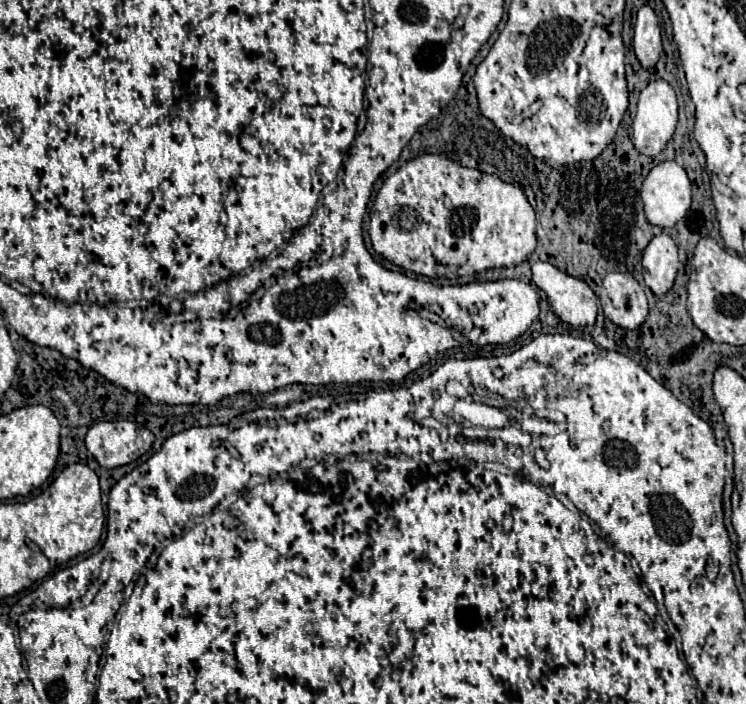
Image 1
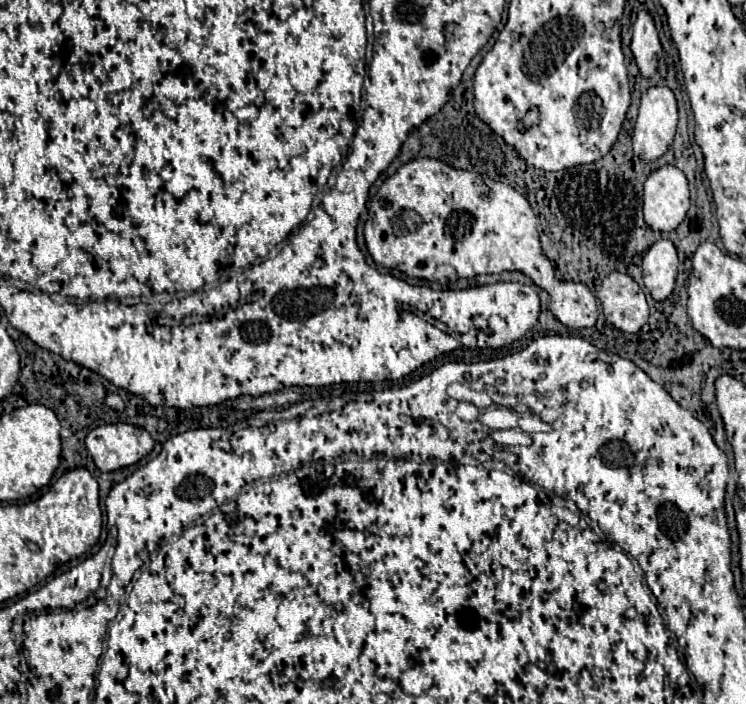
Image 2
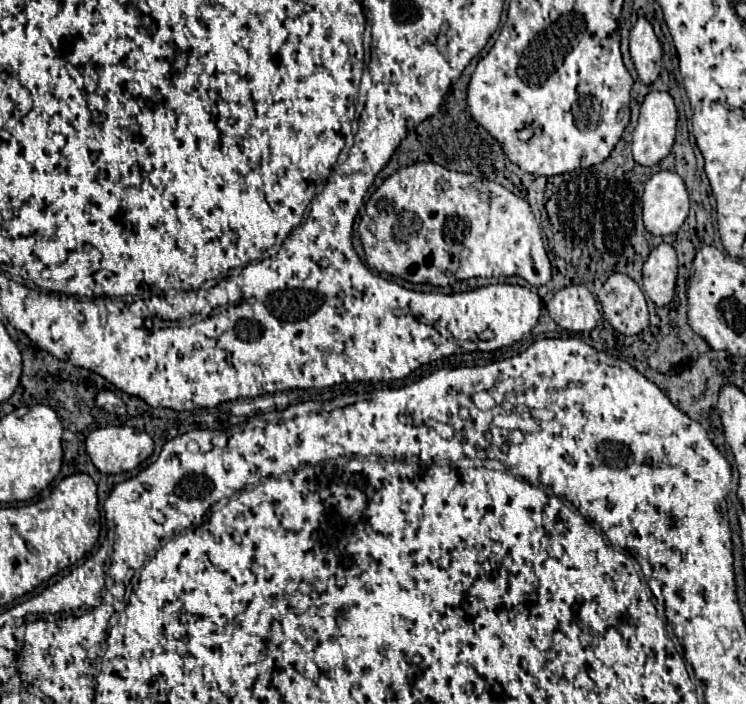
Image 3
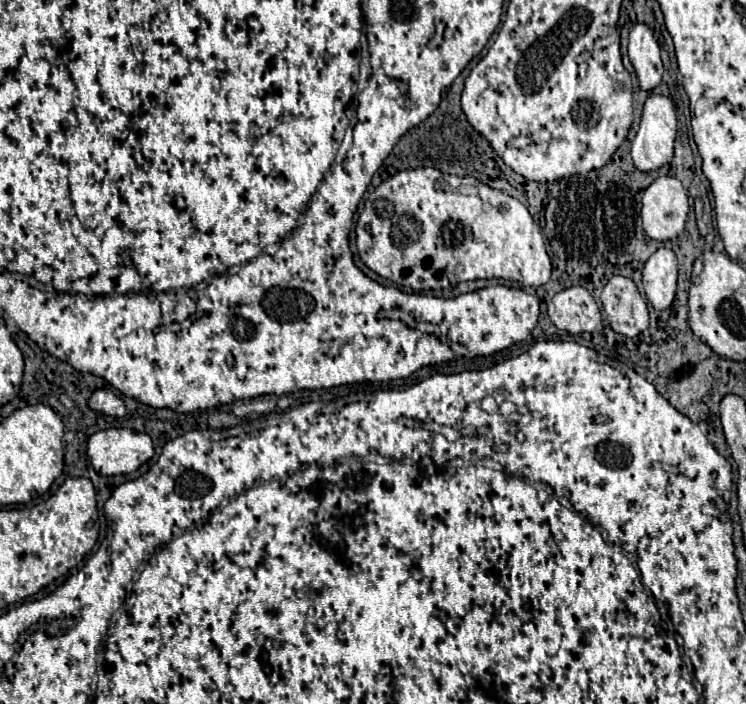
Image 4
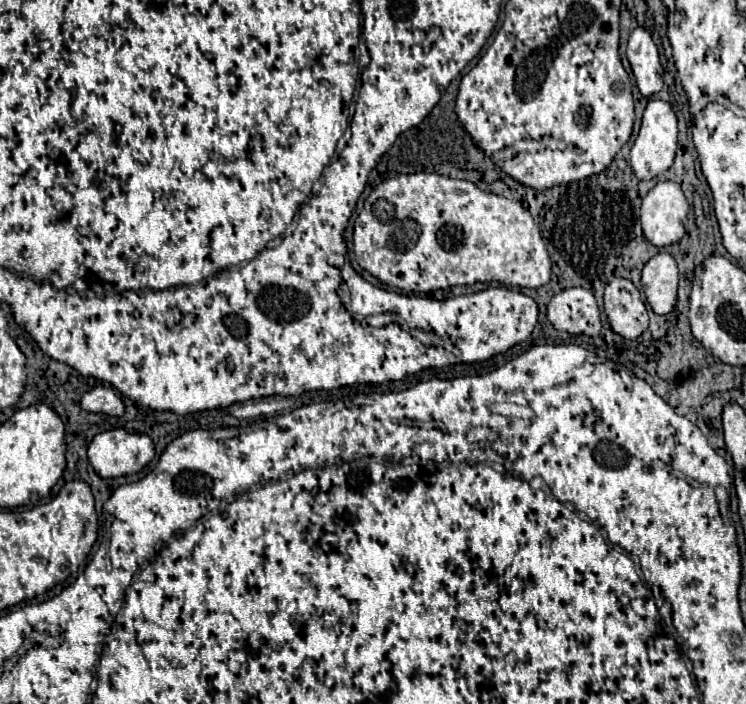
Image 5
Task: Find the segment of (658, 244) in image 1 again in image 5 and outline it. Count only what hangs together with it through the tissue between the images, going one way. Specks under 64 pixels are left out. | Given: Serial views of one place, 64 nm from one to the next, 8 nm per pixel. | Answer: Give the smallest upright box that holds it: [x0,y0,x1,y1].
[642,252,678,314]

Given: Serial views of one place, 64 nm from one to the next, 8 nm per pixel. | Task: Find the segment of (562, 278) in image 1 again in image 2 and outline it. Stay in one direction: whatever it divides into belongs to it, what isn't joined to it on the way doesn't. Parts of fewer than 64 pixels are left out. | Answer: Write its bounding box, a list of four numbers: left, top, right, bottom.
[364,158,648,332]

